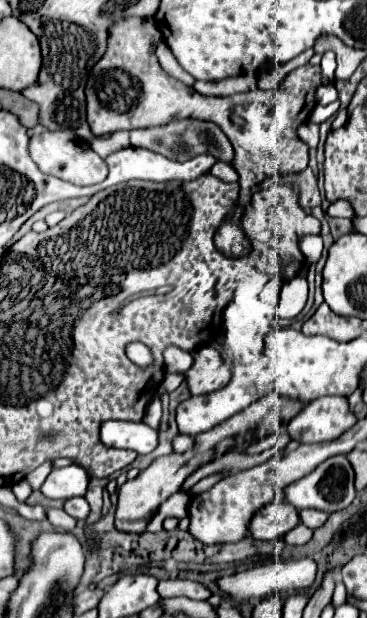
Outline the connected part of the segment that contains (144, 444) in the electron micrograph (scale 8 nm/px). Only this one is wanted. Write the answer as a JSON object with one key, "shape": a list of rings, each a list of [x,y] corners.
{"shape":[[[110,420],[102,424],[100,440],[112,448],[126,448],[138,454],[148,454],[158,444],[158,432],[144,422]]]}

